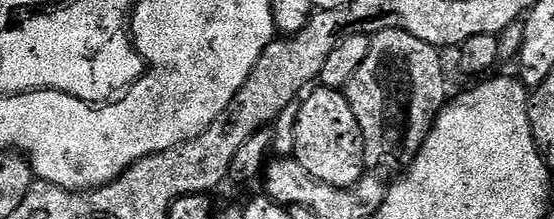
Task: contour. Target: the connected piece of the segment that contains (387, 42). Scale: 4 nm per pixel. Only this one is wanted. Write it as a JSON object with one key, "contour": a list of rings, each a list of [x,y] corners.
{"contour":[[[401,29],[385,30],[371,37],[369,58],[347,83],[345,95],[363,135],[363,162],[380,173],[402,174],[417,158],[439,111],[448,103],[440,49],[413,38]]]}

